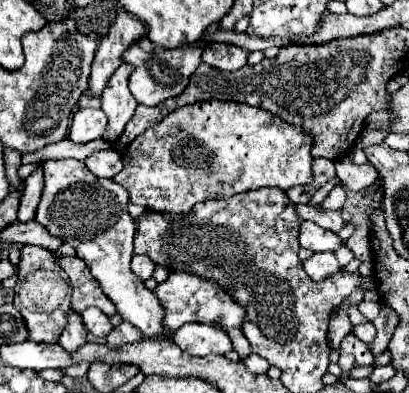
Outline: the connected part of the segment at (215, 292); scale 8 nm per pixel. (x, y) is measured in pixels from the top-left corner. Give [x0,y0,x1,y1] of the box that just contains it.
[154,272,250,358]

